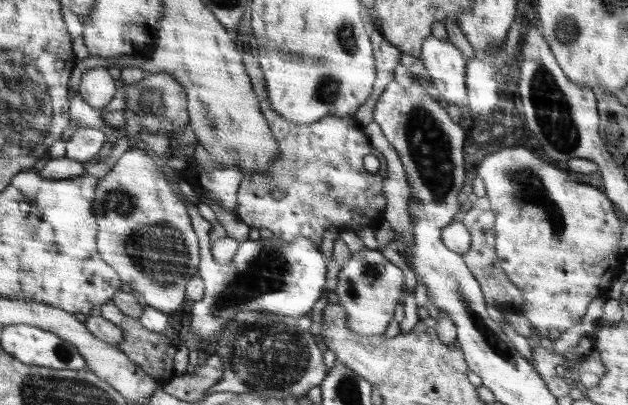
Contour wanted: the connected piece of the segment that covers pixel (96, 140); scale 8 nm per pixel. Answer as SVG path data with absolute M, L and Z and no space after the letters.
M77 128L72 130L66 139L65 157L77 162L93 160L107 141L103 132L93 128Z

